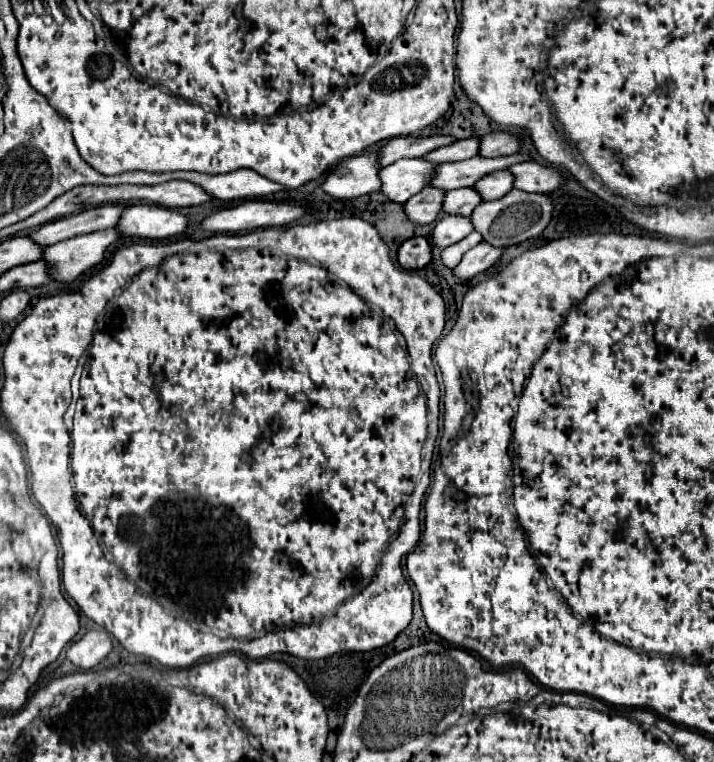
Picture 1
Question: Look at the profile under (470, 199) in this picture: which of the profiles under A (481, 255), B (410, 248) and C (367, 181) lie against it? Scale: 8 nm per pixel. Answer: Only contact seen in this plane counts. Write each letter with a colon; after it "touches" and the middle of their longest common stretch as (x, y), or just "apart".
A: apart
B: apart
C: apart

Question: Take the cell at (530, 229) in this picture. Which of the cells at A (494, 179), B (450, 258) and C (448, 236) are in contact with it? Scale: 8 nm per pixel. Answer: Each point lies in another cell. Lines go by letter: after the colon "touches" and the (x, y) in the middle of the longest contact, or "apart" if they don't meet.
A: touches (499, 197)
B: touches (479, 232)
C: touches (472, 223)

